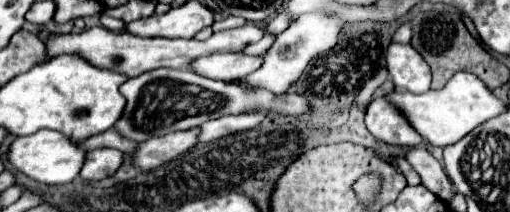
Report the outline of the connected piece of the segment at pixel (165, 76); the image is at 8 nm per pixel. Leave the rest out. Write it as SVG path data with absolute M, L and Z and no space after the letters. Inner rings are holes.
M155 69L139 77L131 77L121 85L121 93L127 99L123 115L115 123L115 131L131 141L147 141L173 131L185 131L203 125L209 119L223 115L241 115L241 111L263 111L277 113L283 117L311 113L309 97L303 93L271 95L271 91L243 87L241 81L215 81L193 71L183 69Z

